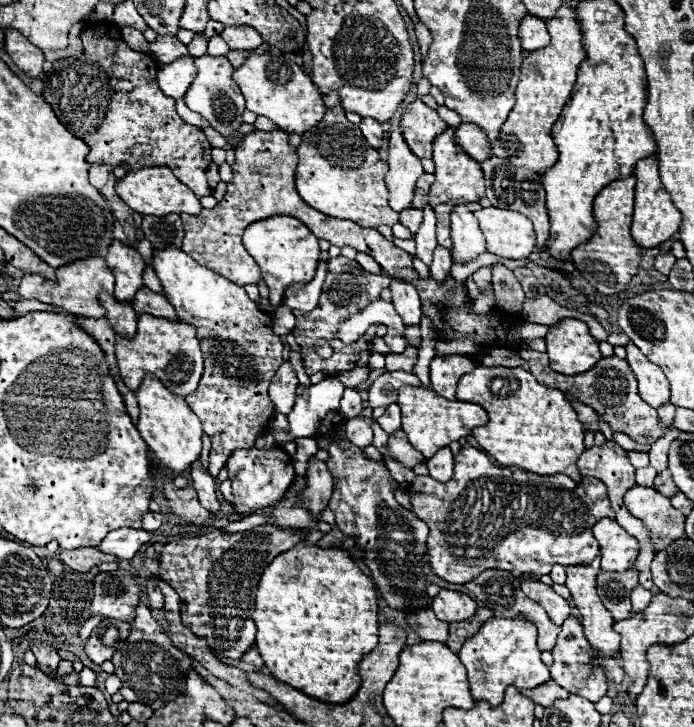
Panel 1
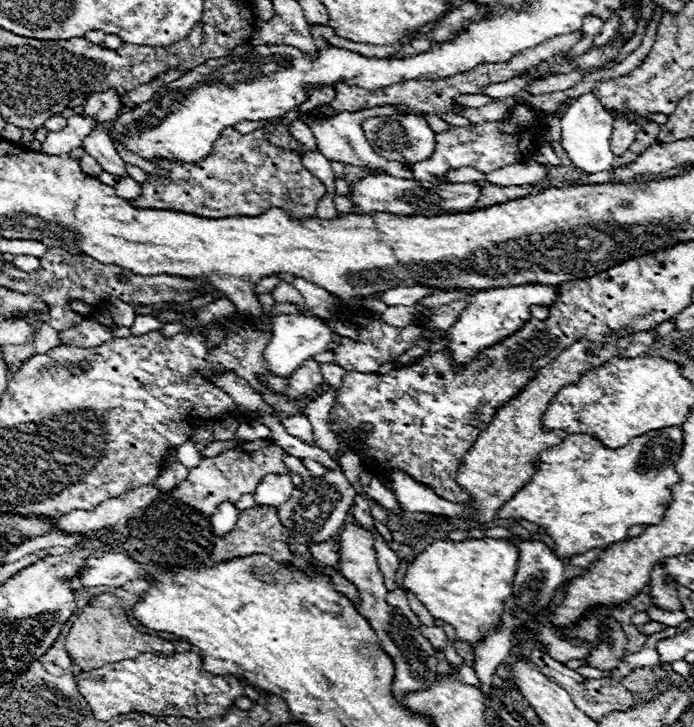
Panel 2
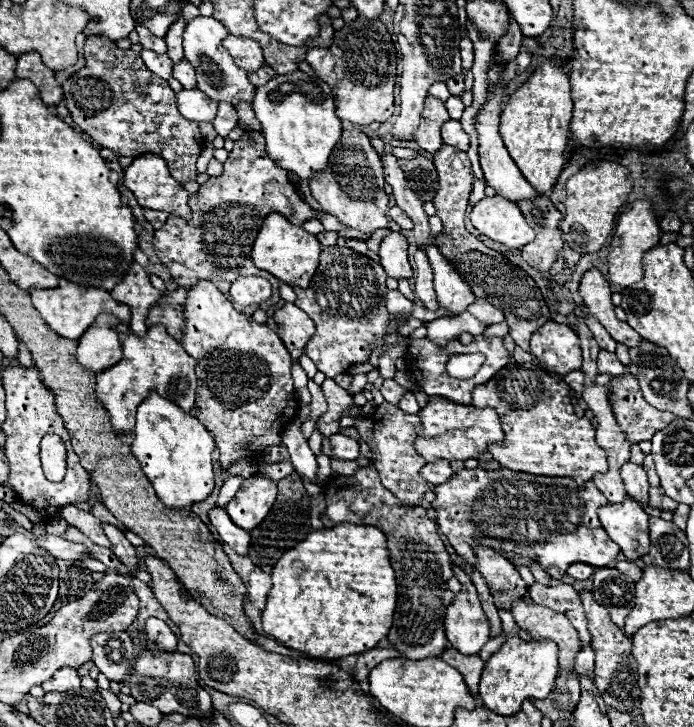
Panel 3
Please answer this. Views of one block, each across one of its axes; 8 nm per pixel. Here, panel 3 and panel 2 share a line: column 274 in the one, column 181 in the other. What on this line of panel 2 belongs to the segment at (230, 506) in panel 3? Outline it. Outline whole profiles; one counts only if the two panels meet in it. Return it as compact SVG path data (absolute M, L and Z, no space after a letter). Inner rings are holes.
M254 440L244 442L234 450L228 450L214 458L202 458L202 462L196 468L190 468L190 474L186 480L178 484L178 488L172 490L172 498L200 510L206 516L212 516L218 504L222 502L238 502L242 494L248 494L256 490L258 482L266 474L284 474L288 468L282 462L282 454L286 454L282 448L272 444L270 440Z

